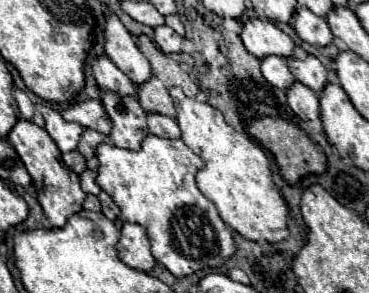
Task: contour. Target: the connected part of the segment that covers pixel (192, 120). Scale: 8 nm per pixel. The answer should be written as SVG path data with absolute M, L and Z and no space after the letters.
M172 87L170 95L174 99L182 141L204 161L204 167L196 173L196 185L204 197L216 205L222 221L252 241L276 243L286 239L288 207L272 181L268 157L256 141L230 127L212 105L186 97L180 87Z

